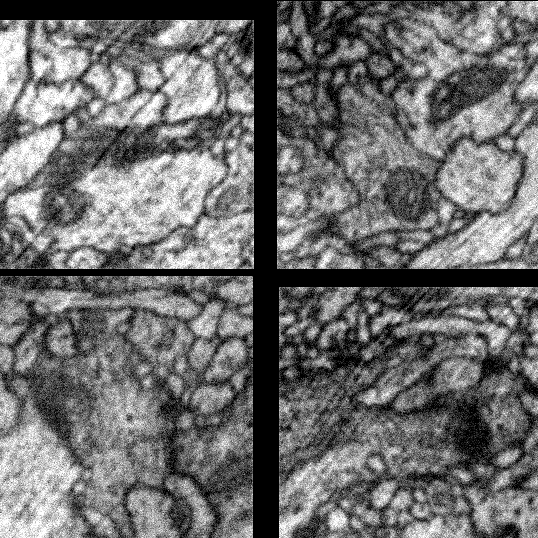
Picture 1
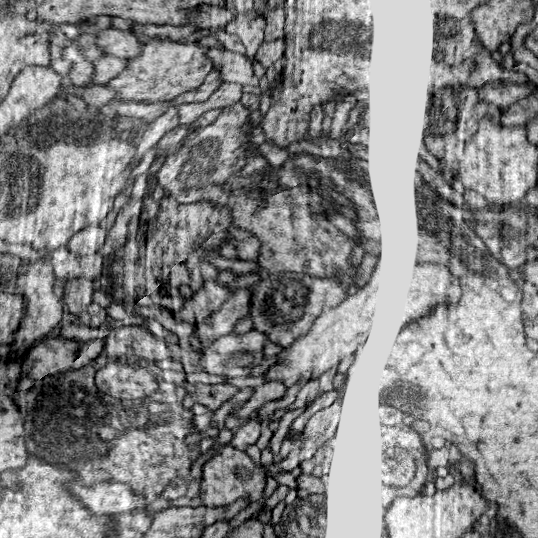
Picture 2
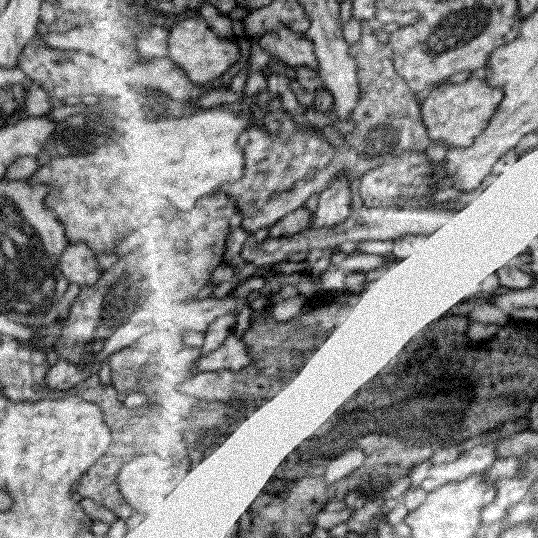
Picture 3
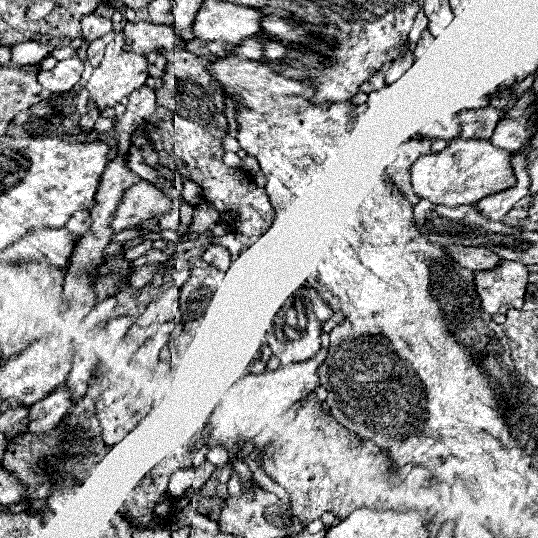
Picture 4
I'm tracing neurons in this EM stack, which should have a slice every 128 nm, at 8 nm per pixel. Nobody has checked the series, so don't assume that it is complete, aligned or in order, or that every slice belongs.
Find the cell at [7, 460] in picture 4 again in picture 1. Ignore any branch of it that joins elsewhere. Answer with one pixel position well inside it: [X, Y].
[97, 402]

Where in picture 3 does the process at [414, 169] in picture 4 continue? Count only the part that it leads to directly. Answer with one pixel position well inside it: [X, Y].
[461, 113]

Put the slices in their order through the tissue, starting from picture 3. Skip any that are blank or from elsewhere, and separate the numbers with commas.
3, 1, 2, 4

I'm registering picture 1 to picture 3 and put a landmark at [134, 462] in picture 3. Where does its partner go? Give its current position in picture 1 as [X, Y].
[134, 483]

